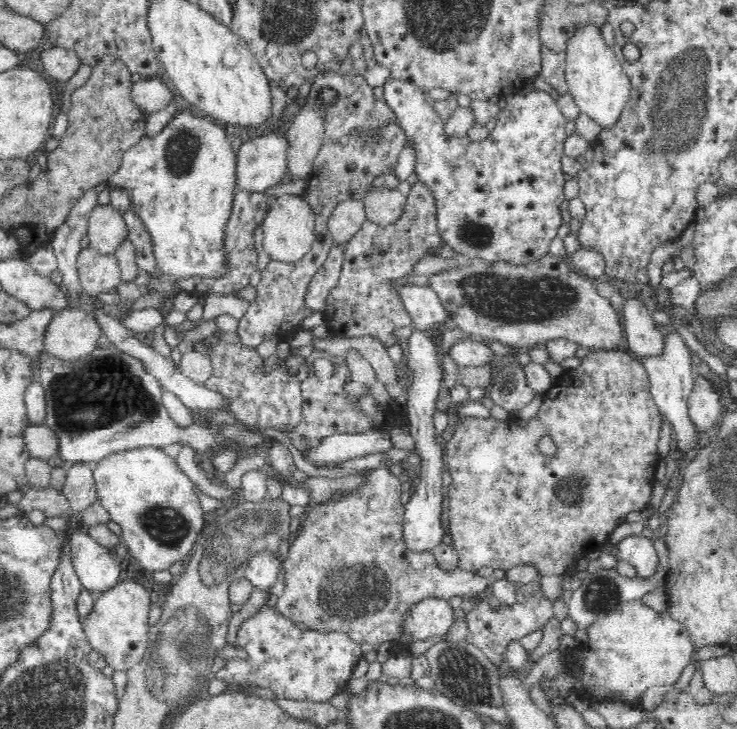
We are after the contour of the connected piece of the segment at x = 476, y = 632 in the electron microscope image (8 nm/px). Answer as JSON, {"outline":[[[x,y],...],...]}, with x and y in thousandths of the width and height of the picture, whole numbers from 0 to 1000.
{"outline":[[[715,816],[712,824],[708,827],[701,826],[693,833],[681,829],[677,838],[670,838],[659,823],[653,819],[647,820],[646,834],[631,844],[636,859],[632,879],[650,889],[659,898],[659,903],[674,915],[685,909],[684,894],[693,879],[704,879],[718,868],[731,863],[735,864],[744,849],[753,845],[750,829],[741,820]]]}

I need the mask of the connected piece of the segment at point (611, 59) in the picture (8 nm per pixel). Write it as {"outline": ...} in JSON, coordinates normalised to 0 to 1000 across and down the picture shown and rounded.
{"outline":[[[776,32],[771,37],[765,77],[767,112],[782,145],[817,174],[829,173],[844,155],[855,129],[855,111],[833,66],[820,55],[817,41],[806,32]]]}

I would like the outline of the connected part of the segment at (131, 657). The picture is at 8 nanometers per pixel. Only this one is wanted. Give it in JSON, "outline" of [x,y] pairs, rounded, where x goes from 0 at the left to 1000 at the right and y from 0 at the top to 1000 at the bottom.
{"outline":[[[168,796],[132,816],[128,840],[114,850],[114,864],[123,889],[136,894],[144,911],[155,919],[171,920],[187,911],[197,900],[198,881],[202,878],[201,840],[206,830],[204,812],[187,798]]]}

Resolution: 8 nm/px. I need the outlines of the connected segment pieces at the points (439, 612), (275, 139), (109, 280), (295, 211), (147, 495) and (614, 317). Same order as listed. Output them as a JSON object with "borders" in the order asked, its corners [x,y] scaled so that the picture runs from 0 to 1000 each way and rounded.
{"borders":[[[[594,819],[573,823],[551,845],[543,871],[554,871],[562,881],[604,871],[617,850],[616,840],[609,823]]],[[[383,176],[364,178],[346,189],[330,195],[324,203],[322,222],[322,255],[324,261],[360,262],[385,250],[392,236],[392,203],[396,195]]],[[[119,337],[111,342],[104,359],[106,390],[115,406],[132,407],[163,390],[164,369],[156,350],[138,350]]],[[[383,266],[368,276],[362,295],[355,306],[355,346],[364,348],[366,358],[395,362],[411,354],[427,326],[427,294],[412,267]]],[[[209,612],[187,613],[149,624],[137,634],[129,635],[128,657],[132,668],[132,683],[148,702],[151,713],[164,726],[175,759],[187,768],[198,782],[228,782],[242,768],[258,765],[269,735],[274,731],[282,706],[277,704],[263,661],[244,645],[240,631],[235,631],[220,616]]],[[[744,348],[730,359],[719,359],[708,368],[697,365],[668,365],[665,376],[621,376],[616,370],[589,379],[586,395],[594,402],[604,424],[619,447],[639,464],[676,466],[699,479],[719,477],[744,466],[763,465],[806,481],[833,483],[848,479],[845,433],[830,420],[828,412],[809,401],[807,387],[773,368],[768,354]]]]}

